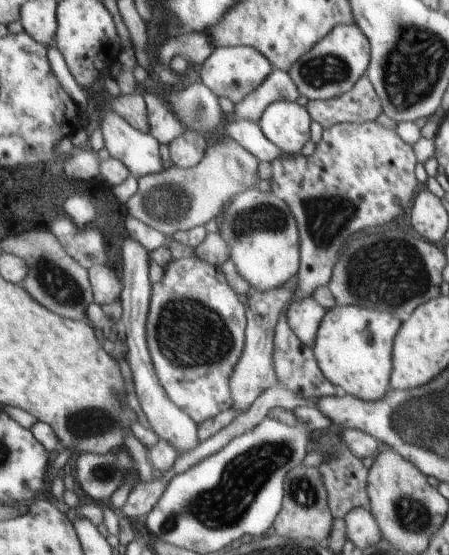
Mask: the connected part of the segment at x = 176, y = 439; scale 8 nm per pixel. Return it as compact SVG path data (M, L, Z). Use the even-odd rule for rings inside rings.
M127 238L121 248L123 256L123 283L120 301L123 308L121 319L116 324L122 332L123 341L128 350L121 356L129 364L133 372L135 392L141 404L141 409L155 434L161 439L169 442L177 454L191 452L200 444L198 438L199 425L189 414L183 412L177 404L171 401L166 393L162 382L158 378L158 372L154 366L154 358L150 352L148 340L148 320L151 299L151 282L149 282L149 252L143 244L139 244L133 238Z

